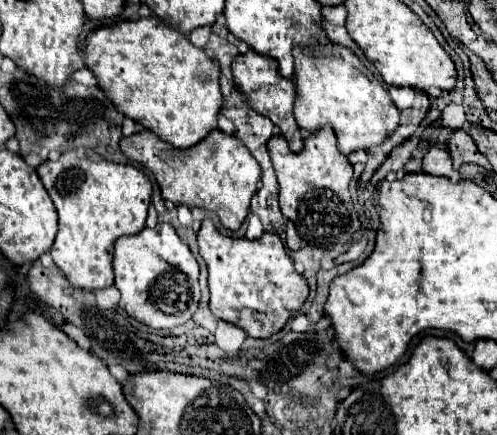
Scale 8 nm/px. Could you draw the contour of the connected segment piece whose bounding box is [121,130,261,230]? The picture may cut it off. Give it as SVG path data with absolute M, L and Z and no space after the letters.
M143 130L129 138L123 138L121 152L129 160L141 162L153 172L163 200L169 200L175 206L185 204L189 208L211 210L219 216L221 224L227 230L239 230L239 226L243 224L261 176L261 168L257 160L253 160L251 152L237 140L237 136L229 136L221 130L209 132L205 140L187 150L173 148L155 132Z

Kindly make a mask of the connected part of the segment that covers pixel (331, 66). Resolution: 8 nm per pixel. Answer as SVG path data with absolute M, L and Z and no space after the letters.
M335 46L335 50L343 50L343 58L317 58L305 48L297 48L297 104L293 112L297 124L311 134L319 132L323 126L331 126L341 154L349 156L355 150L369 150L385 142L385 136L389 136L399 124L399 110L393 104L387 86L369 72L351 50L339 46Z

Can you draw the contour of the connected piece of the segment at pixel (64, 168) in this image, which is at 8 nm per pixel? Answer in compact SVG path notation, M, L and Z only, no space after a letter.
M89 148L63 152L59 160L43 162L37 168L37 174L59 214L59 232L51 246L55 264L77 288L97 290L111 286L113 242L119 236L137 234L145 226L151 202L149 176L131 164L107 162Z

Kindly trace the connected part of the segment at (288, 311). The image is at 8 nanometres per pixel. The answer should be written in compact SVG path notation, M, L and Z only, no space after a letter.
M205 218L199 230L199 254L203 256L207 268L209 268L209 310L215 318L239 326L245 334L251 338L269 338L283 330L287 320L303 306L303 302L309 296L307 280L297 274L293 268L293 260L287 256L285 246L277 234L263 232L257 240L247 240L239 236L225 236L217 230L211 218Z

